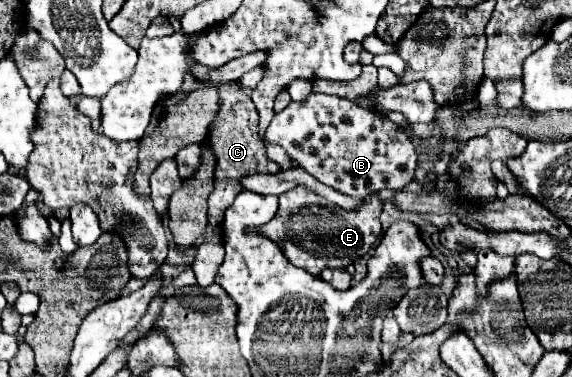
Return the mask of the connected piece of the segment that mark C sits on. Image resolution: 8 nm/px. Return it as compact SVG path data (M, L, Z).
M235 80L227 84L215 84L215 86L219 94L219 112L215 114L213 124L209 126L209 146L215 152L217 164L214 171L214 190L209 196L209 212L207 212L209 226L217 226L223 220L223 212L241 192L239 180L243 176L249 176L255 172L273 172L275 168L275 164L269 162L265 154L265 144L261 144L259 140L259 132L257 132L259 114L252 100L245 94L245 90Z

